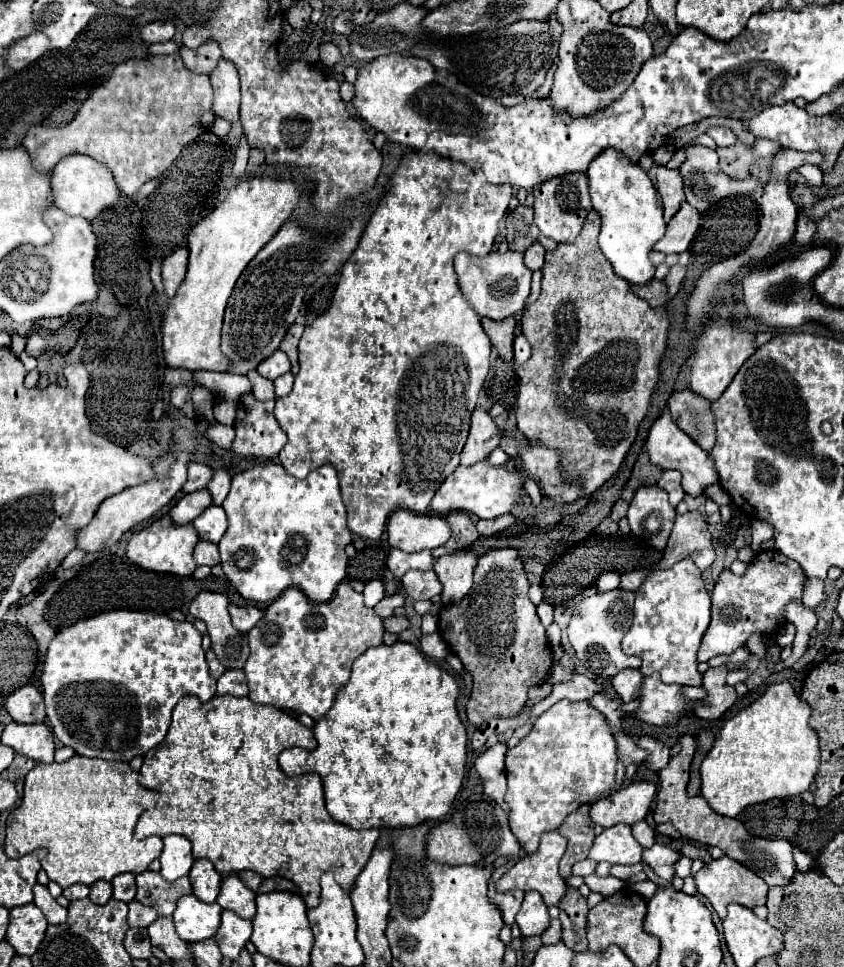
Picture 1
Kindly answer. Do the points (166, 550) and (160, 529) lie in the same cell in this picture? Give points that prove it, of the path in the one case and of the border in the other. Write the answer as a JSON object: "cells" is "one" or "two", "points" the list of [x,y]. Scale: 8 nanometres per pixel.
{"cells":"one","points":[[164,540]]}

